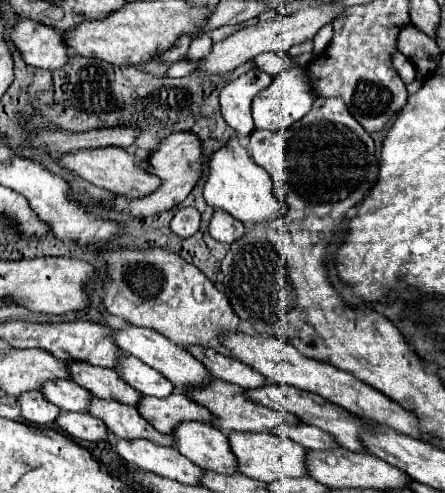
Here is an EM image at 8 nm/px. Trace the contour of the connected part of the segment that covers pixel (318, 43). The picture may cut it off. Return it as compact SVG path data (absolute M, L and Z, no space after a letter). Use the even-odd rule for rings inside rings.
M328 23L323 26L313 38L313 52L317 55L321 54L330 43L332 36L333 25L332 23Z

